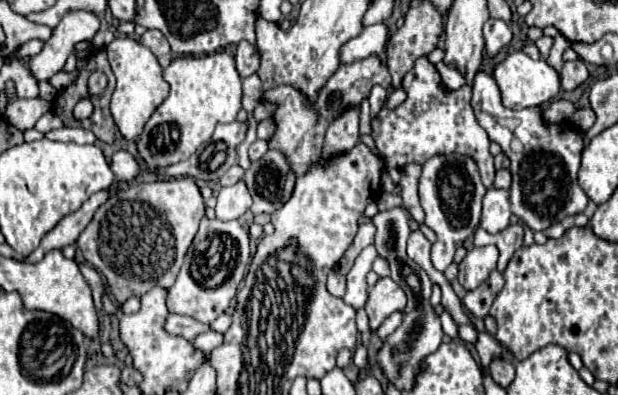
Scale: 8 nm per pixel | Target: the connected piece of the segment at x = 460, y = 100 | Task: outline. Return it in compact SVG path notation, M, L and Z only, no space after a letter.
M419 57L415 61L401 87L407 93L407 99L395 109L381 109L377 117L371 119L371 135L379 153L385 157L387 167L405 169L411 163L423 165L435 155L461 153L477 163L483 185L491 189L495 177L493 155L489 153L489 137L471 109L471 87L463 85L455 91L447 89L435 65L427 57Z

